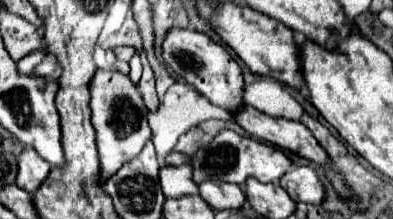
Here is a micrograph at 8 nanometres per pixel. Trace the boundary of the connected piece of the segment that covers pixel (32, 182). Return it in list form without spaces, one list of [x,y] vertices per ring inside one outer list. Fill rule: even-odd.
[[[23,150],[19,156],[17,186],[33,194],[33,190],[37,190],[37,186],[41,186],[41,182],[47,178],[49,170],[51,166],[43,158],[37,158],[35,150]]]

